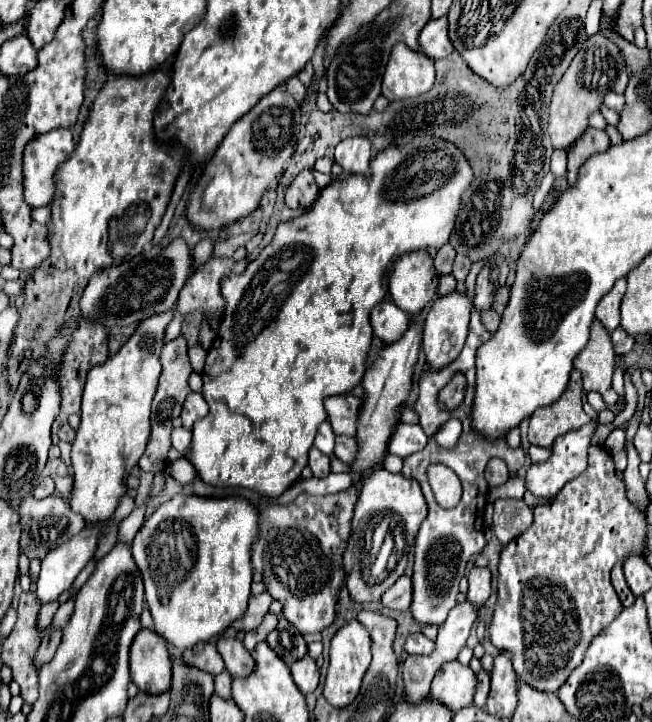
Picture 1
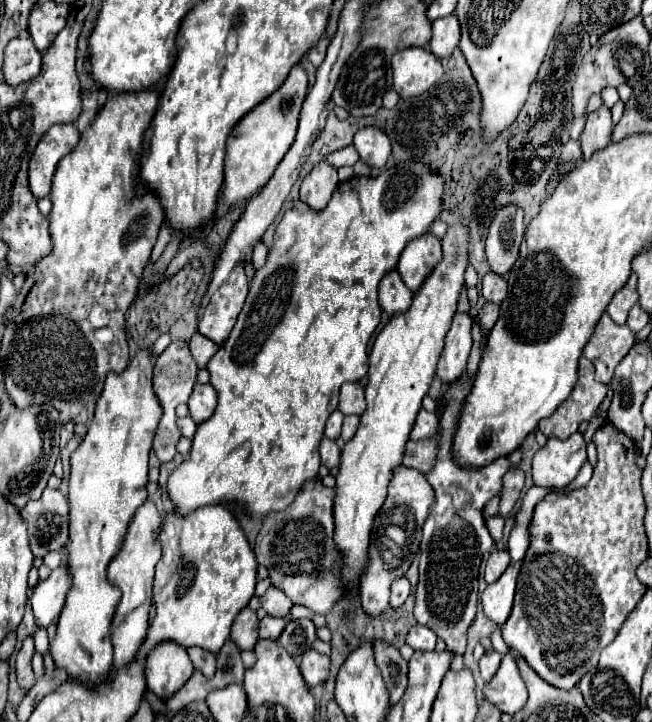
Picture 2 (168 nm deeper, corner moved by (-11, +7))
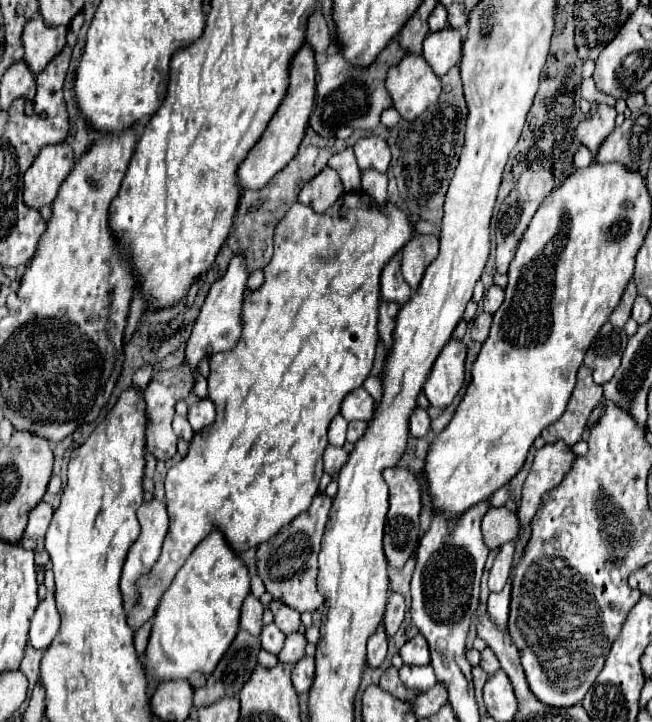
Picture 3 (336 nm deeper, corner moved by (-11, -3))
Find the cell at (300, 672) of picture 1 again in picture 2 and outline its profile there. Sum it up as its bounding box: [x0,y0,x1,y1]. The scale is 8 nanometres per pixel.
[299,648,329,688]

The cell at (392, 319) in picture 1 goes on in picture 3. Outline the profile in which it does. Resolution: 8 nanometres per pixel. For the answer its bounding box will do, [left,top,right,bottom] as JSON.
[381,254,411,306]

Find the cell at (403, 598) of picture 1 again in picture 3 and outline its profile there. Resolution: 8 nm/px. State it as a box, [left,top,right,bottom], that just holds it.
[385,594,405,636]

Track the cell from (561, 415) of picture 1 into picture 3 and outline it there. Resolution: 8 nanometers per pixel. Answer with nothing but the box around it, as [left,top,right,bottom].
[541,366,603,446]

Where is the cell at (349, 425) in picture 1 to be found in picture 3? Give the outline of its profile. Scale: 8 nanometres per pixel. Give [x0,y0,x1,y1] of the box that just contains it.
[341,388,375,420]

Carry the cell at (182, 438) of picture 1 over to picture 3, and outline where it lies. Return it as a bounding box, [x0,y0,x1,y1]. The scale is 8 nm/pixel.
[173,416,193,442]

